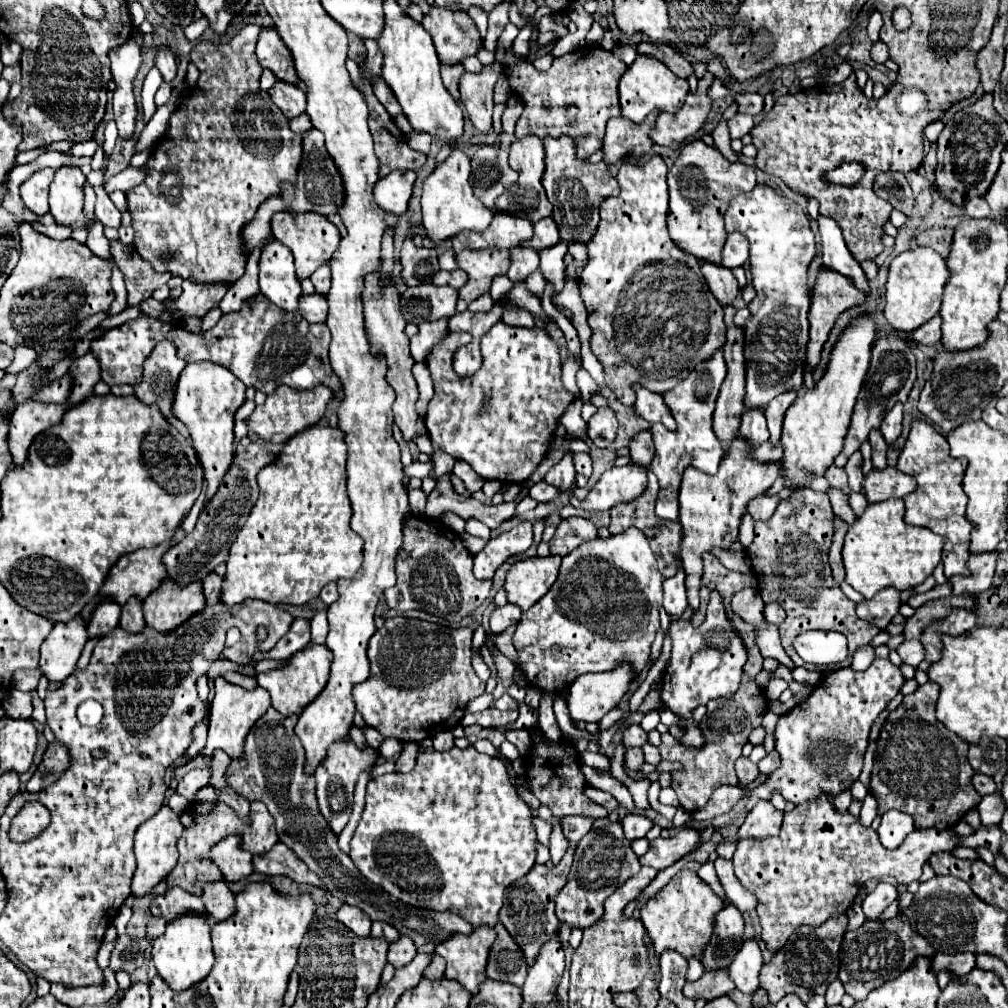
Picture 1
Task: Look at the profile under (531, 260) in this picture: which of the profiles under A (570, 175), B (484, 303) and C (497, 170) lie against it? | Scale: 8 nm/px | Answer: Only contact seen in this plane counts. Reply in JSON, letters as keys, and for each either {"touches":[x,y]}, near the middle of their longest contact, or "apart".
{"A":"apart","B":"apart","C":"apart"}

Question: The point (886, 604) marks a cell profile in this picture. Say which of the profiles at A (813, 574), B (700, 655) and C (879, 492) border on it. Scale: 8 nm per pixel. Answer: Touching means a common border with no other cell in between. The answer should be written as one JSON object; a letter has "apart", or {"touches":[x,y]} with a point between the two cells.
{"A":{"touches":[865,620]},"B":"apart","C":"apart"}

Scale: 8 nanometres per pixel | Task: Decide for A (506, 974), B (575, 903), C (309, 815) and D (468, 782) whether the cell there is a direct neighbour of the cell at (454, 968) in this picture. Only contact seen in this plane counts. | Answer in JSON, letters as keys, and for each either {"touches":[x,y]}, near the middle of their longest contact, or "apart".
{"A":{"touches":[488,953]},"B":"apart","C":{"touches":[457,933]},"D":{"touches":[484,925]}}

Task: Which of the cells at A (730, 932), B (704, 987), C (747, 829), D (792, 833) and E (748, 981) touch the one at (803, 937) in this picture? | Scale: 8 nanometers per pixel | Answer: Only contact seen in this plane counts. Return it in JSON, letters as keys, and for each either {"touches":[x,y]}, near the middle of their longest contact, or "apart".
{"A":"apart","B":"apart","C":"apart","D":{"touches":[808,925]},"E":{"touches":[759,975]}}

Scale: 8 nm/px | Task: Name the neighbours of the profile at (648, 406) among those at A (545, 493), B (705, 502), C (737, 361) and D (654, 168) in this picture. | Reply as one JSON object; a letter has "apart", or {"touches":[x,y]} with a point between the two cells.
{"A":"apart","B":"apart","C":"apart","D":{"touches":[648,388]}}

